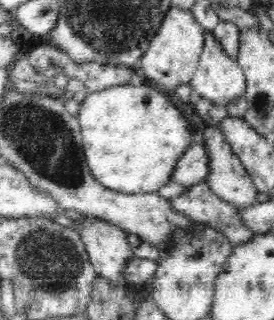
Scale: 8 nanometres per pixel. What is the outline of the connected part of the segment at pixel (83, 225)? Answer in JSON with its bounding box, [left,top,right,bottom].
[72,215,135,283]

